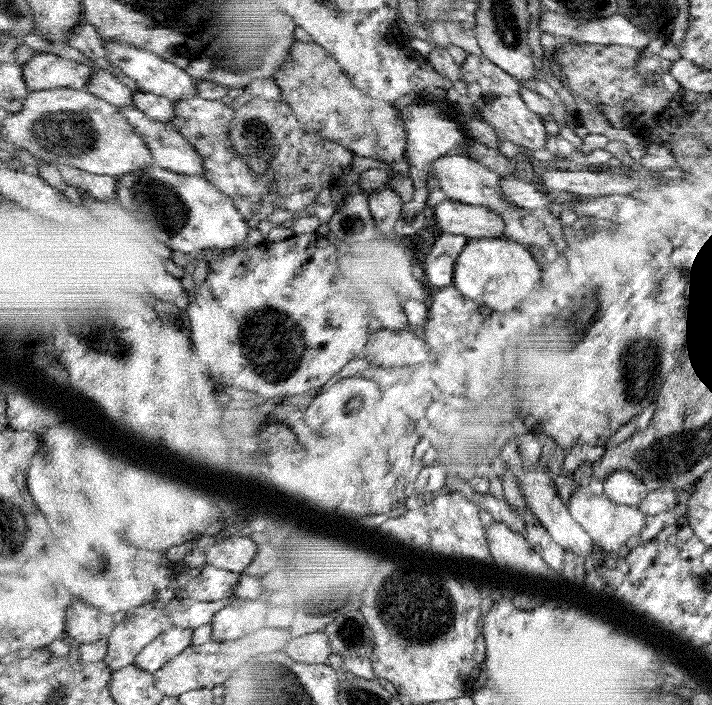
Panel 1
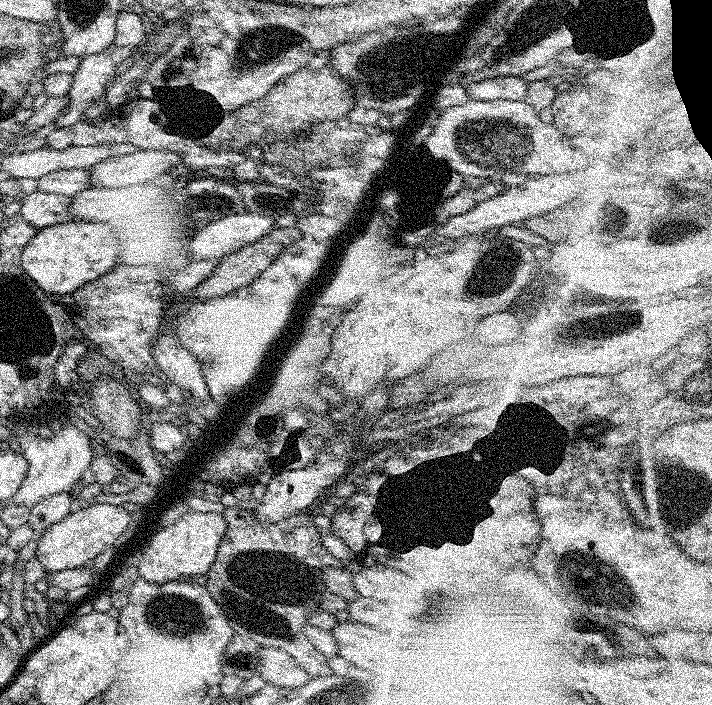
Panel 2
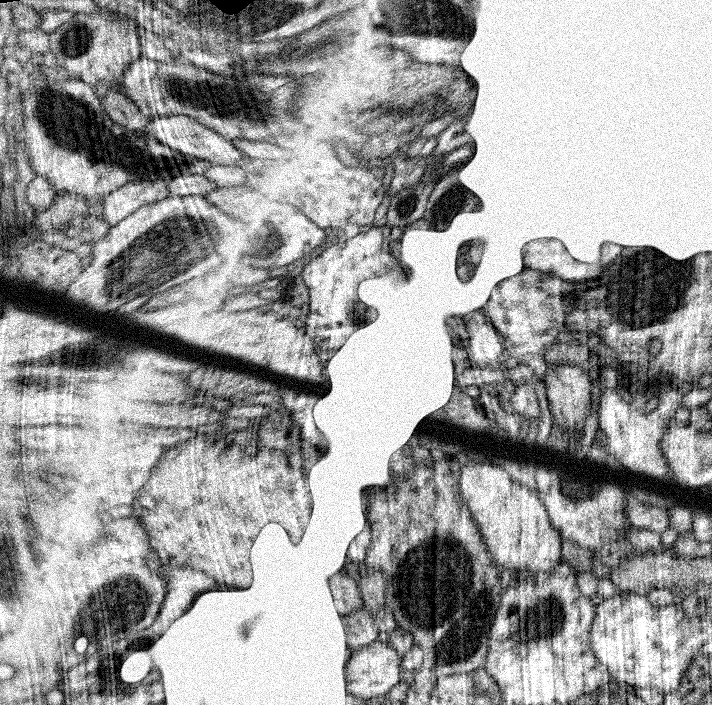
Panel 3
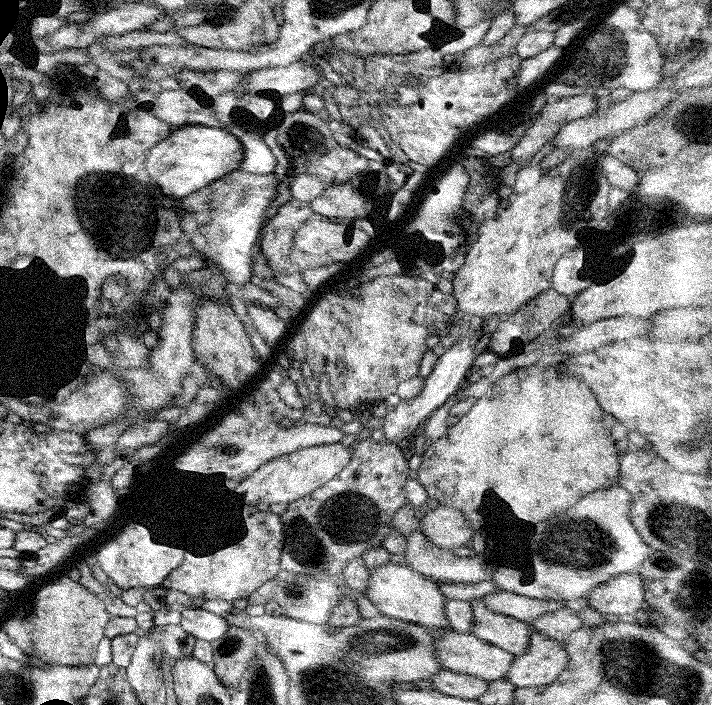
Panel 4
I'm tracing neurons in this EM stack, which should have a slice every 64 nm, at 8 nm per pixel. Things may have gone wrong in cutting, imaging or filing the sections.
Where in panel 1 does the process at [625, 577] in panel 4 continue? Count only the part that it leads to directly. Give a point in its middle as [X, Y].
[85, 624]

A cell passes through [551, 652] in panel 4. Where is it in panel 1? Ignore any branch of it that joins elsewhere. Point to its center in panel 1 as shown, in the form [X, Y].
[138, 692]

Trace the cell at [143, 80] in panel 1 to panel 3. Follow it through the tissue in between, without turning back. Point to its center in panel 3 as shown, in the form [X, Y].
[184, 134]

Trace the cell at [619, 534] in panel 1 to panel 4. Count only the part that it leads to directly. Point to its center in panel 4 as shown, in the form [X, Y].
[91, 405]

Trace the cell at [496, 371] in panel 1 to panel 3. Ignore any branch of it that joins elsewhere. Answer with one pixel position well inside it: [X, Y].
[570, 394]

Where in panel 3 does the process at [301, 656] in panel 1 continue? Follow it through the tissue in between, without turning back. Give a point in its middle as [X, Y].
[453, 696]

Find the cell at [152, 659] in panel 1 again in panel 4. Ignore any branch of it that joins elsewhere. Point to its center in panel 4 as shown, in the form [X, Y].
[494, 629]

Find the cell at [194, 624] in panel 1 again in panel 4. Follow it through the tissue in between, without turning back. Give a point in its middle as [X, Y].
[519, 608]

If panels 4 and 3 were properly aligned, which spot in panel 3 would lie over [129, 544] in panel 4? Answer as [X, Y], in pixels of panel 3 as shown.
[649, 631]

